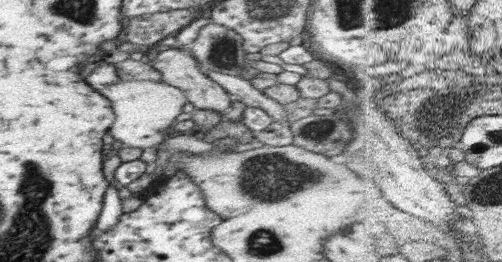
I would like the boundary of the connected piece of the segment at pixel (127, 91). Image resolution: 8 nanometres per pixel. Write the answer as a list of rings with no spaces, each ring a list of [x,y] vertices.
[[[119,78],[119,81],[109,83],[104,89],[100,89],[100,93],[111,101],[116,115],[116,120],[106,133],[110,133],[114,140],[121,141],[126,147],[142,151],[150,148],[156,153],[165,141],[166,135],[172,136],[173,126],[177,123],[176,117],[189,102],[181,89],[164,81],[126,81]]]

